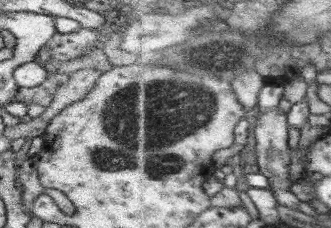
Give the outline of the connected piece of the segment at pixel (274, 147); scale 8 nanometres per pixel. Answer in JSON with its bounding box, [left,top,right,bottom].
[255,109,302,209]

